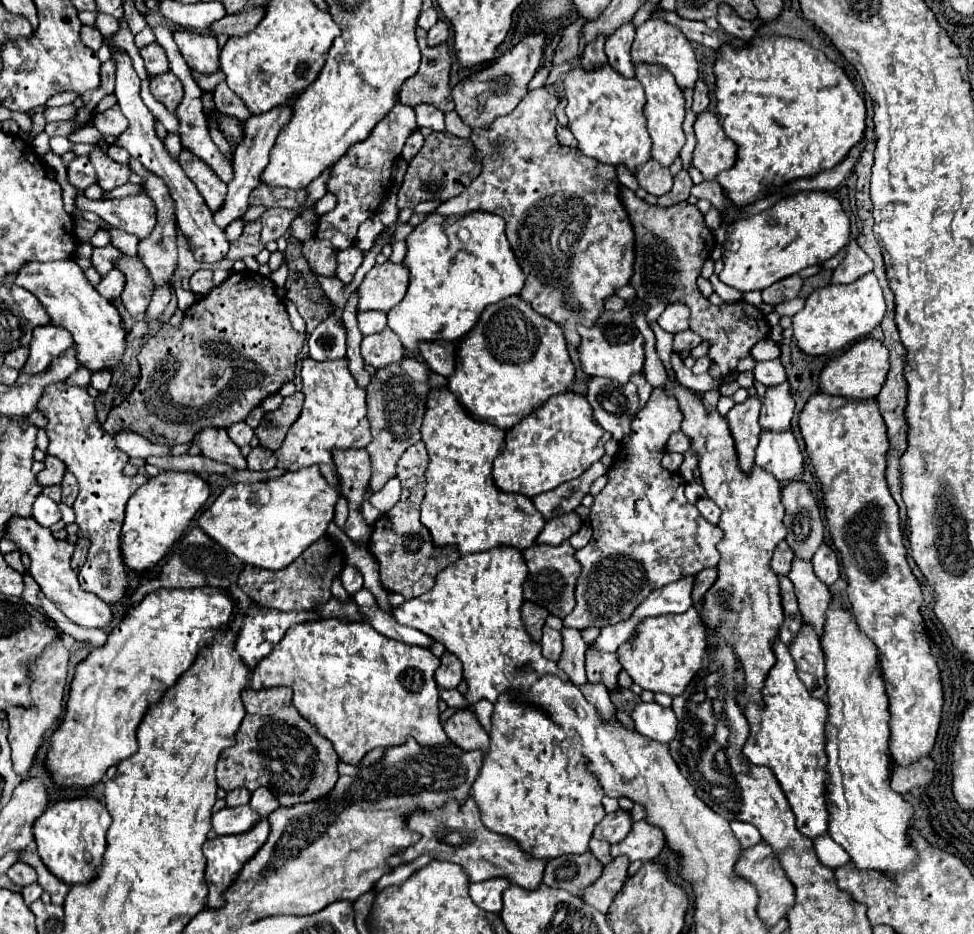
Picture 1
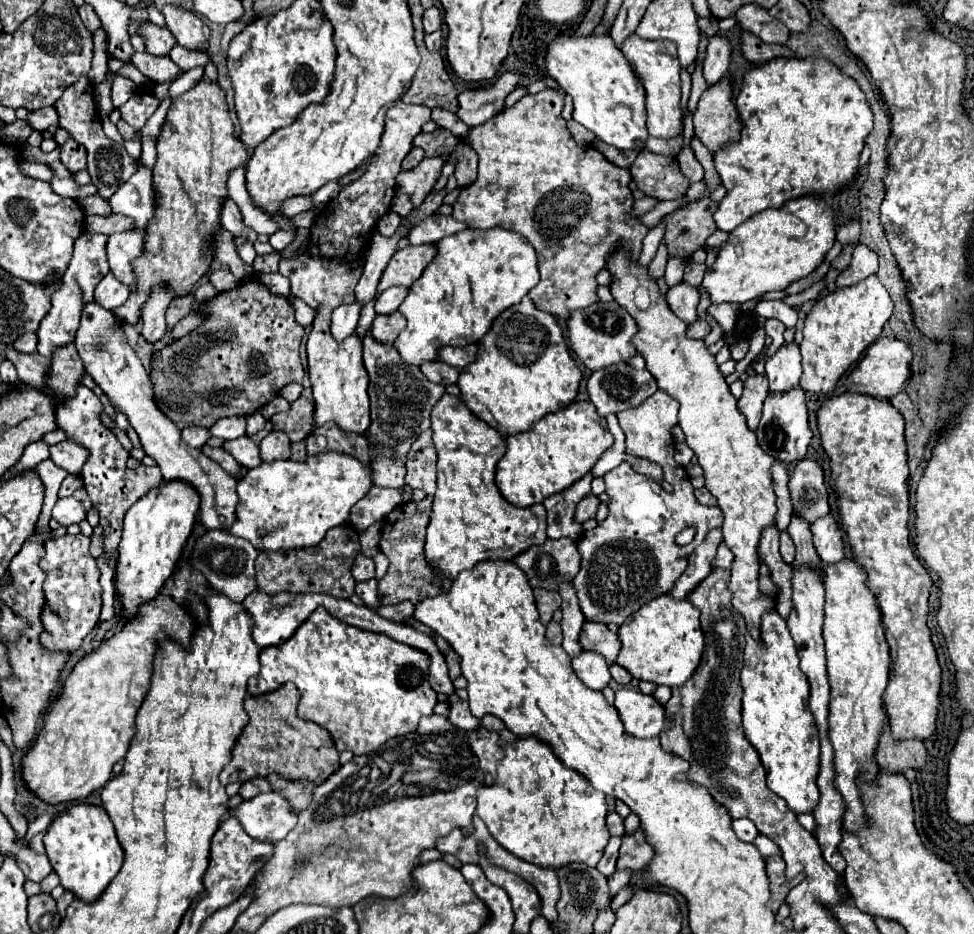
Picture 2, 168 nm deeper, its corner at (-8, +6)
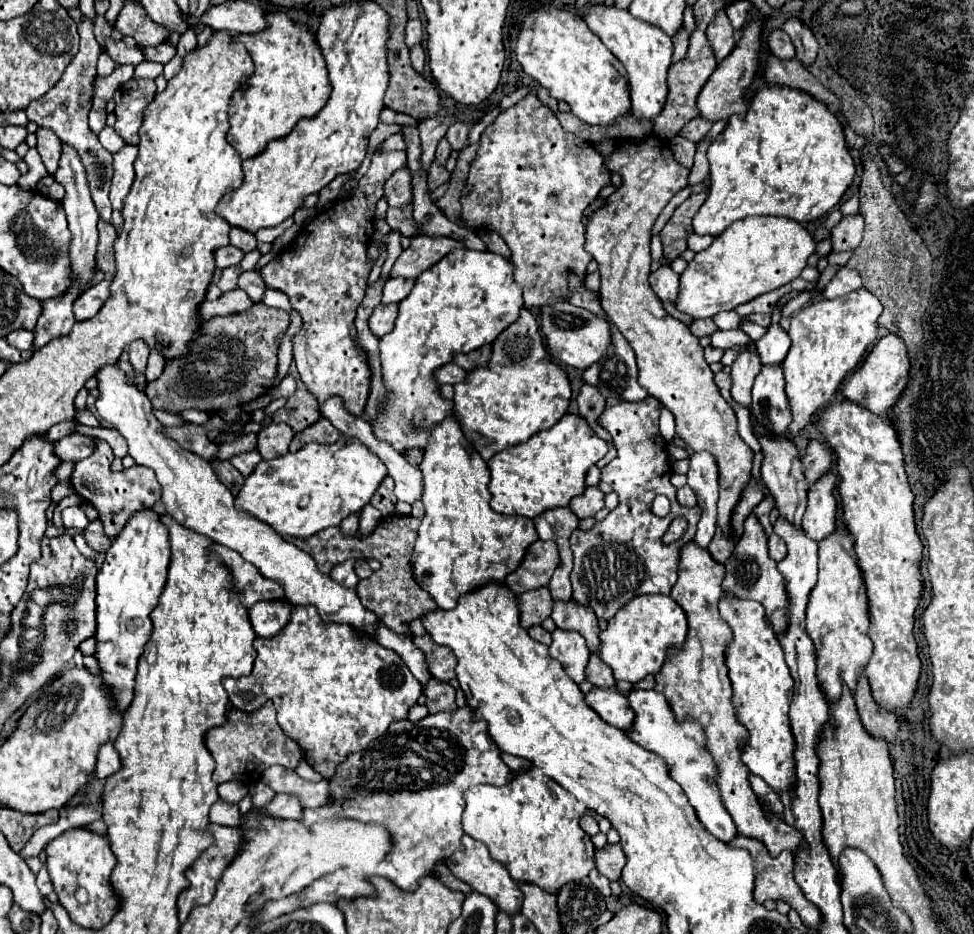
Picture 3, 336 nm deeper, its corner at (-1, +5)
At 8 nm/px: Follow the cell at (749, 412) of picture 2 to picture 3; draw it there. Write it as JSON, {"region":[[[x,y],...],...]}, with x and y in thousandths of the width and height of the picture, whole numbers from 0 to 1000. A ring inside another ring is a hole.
{"region":[[[765,374],[757,387],[753,389],[751,393],[751,425],[755,431],[759,431],[761,436],[771,436],[771,414],[773,414],[773,408],[777,404],[777,399],[781,397],[781,387],[777,382],[777,378],[771,378],[769,374]]]}

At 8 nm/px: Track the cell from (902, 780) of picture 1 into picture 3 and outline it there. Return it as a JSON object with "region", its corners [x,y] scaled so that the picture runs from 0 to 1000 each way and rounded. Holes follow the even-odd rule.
{"region":[[[884,725],[882,733],[880,733],[880,761],[882,761],[888,783],[892,783],[892,787],[896,787],[900,791],[909,791],[913,798],[917,798],[921,793],[921,787],[923,787],[921,766],[900,757],[900,753],[894,746],[894,736],[892,736],[890,725]]]}

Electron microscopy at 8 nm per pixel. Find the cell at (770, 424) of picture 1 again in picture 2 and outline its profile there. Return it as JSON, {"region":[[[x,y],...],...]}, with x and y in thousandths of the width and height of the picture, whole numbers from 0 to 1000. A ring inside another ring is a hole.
{"region":[[[805,366],[795,381],[786,385],[786,403],[791,407],[791,418],[807,420],[819,415],[821,411],[821,375],[817,366]]]}

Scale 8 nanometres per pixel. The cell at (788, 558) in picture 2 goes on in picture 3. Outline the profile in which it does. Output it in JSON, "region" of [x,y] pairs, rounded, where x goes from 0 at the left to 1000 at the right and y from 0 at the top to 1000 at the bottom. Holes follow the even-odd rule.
{"region":[[[794,571],[794,573],[790,575],[790,596],[792,596],[794,601],[802,601],[802,599],[806,599],[806,594],[808,594],[808,584],[806,584],[806,579]]]}

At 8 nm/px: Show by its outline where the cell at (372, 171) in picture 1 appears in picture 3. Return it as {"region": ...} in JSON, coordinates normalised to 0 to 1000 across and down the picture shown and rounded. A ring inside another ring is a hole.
{"region":[[[416,162],[385,164],[379,183],[369,192],[364,204],[328,226],[307,247],[303,258],[268,288],[272,303],[291,312],[299,320],[299,329],[311,339],[311,352],[301,363],[301,384],[309,408],[325,425],[328,434],[338,425],[350,425],[354,438],[364,446],[373,444],[381,404],[375,378],[362,361],[364,333],[373,322],[381,292],[381,279],[377,279],[375,267],[381,256],[385,217],[393,211],[393,196],[403,183],[416,179],[416,175]]]}

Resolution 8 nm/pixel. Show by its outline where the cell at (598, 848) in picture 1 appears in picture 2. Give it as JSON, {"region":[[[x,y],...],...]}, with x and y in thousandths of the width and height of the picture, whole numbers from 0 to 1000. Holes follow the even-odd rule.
{"region":[[[626,895],[624,906],[620,910],[620,916],[616,921],[616,925],[612,927],[622,940],[628,938],[632,934],[632,916],[634,916],[634,908],[637,908],[637,897],[634,895]]]}

